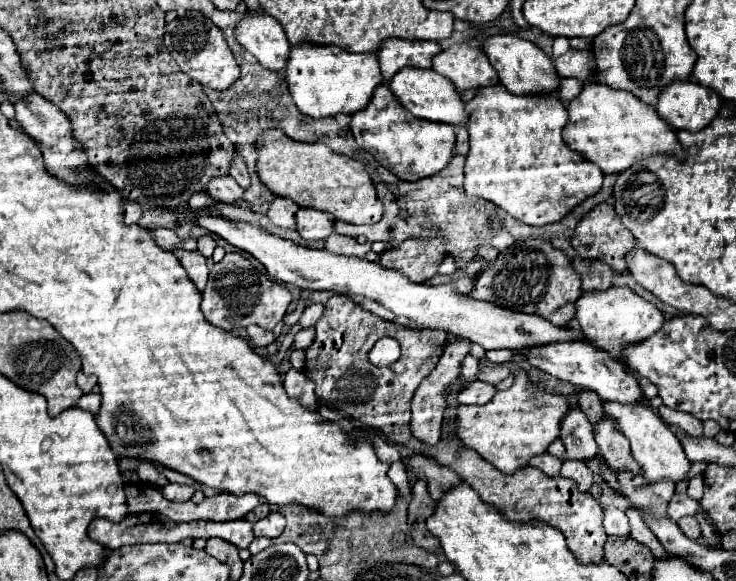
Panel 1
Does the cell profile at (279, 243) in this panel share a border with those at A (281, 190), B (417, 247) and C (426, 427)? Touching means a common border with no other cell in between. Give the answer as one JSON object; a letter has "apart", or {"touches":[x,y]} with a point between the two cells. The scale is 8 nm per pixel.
{"A":"apart","B":{"touches":[399,272]},"C":{"touches":[465,338]}}

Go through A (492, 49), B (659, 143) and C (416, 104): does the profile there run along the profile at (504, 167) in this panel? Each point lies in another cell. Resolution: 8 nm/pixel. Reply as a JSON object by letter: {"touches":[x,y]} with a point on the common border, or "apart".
{"A":{"touches":[525,93]},"B":{"touches":[573,149]},"C":{"touches":[467,114]}}

